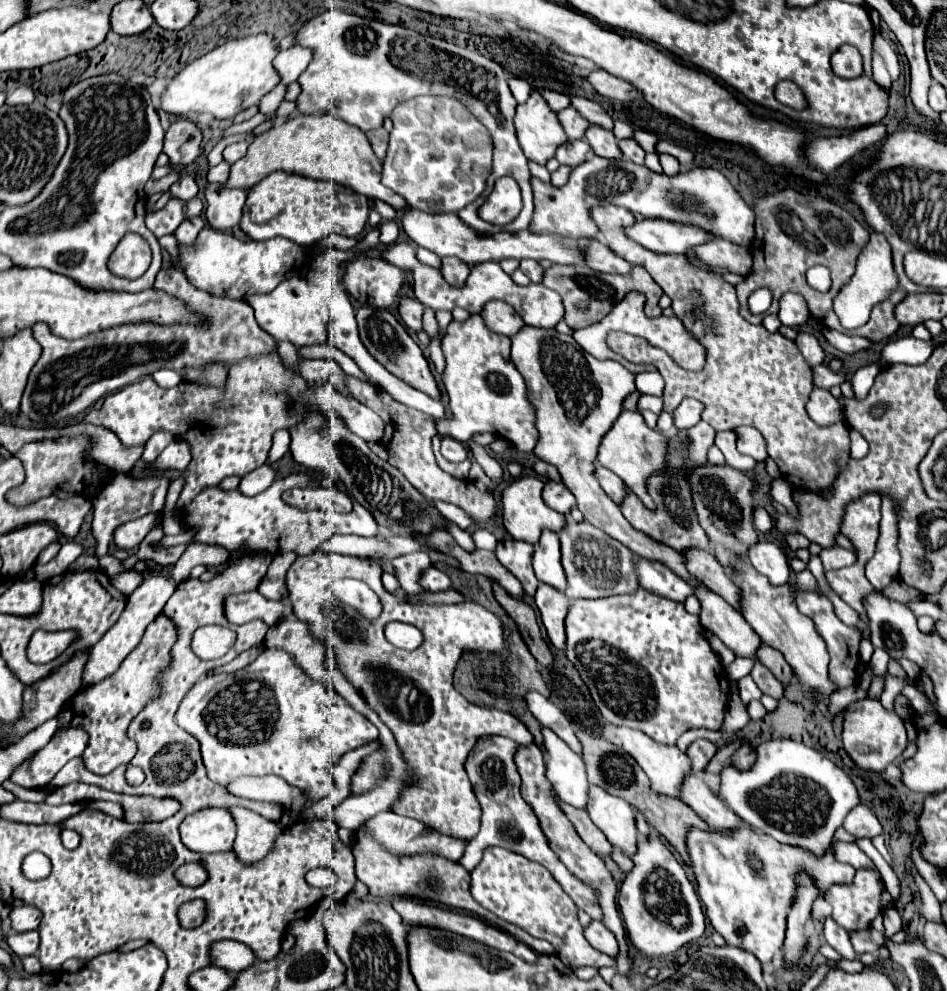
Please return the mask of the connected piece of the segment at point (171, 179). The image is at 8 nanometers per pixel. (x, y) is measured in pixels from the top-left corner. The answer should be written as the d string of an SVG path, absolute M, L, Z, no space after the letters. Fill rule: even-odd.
M170 173L157 180L150 179L146 183L144 191L146 195L150 197L158 192L169 190L170 186L178 180L178 178L180 178L180 174Z

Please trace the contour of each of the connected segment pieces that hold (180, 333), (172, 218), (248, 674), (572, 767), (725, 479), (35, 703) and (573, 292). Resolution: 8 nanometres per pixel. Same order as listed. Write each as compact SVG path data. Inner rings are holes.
M162 268L156 276L154 288L160 288L180 300L186 302L188 308L192 308L194 312L204 314L208 320L196 328L196 326L156 326L156 324L124 324L118 328L110 328L106 332L96 332L72 342L60 340L58 336L50 334L50 330L42 324L36 324L32 328L34 338L38 340L38 344L42 346L42 356L40 360L34 364L26 388L24 388L24 414L30 420L42 422L42 424L50 424L62 418L72 418L76 414L80 414L82 410L86 410L88 406L92 406L100 396L110 394L114 390L120 390L126 384L132 384L144 376L154 374L160 368L170 368L176 372L182 372L184 368L202 368L210 362L224 362L224 364L236 364L246 356L260 356L260 354L274 354L278 350L276 340L268 334L262 332L262 328L256 324L254 320L254 310L240 302L240 300L230 300L230 298L222 298L222 296L210 296L208 292L196 290L194 286L188 284L186 276L176 270L176 268Z
M170 196L168 204L154 212L152 216L146 216L146 228L154 234L154 236L164 236L164 234L174 234L174 230L178 228L178 224L186 218L186 216L200 216L202 212L202 200L194 198L194 200L174 200L174 196Z
M264 648L250 666L232 676L200 678L180 702L176 720L186 732L198 738L202 760L212 782L228 786L240 776L276 774L288 784L308 792L312 802L322 800L332 790L334 778L330 768L342 754L378 736L378 728L366 716L356 712L342 696L330 692L326 684L312 680L282 648Z
M546 726L542 728L542 736L542 748L546 754L546 776L552 782L558 798L576 808L584 808L588 800L588 780L580 754L572 752L568 744L562 742Z
M702 466L690 474L692 496L698 512L698 520L706 530L710 542L714 542L714 554L724 568L732 568L734 556L744 556L748 546L758 540L752 524L752 480L730 466Z
M92 648L74 654L66 664L54 668L54 670L50 672L50 676L42 678L40 682L36 682L36 684L32 684L32 686L28 686L28 688L24 690L24 710L26 710L26 720L18 722L18 724L12 728L12 732L14 732L16 736L34 730L36 726L44 724L48 718L54 718L54 716L62 710L64 700L70 700L70 696L74 696L74 692L78 692L78 690L82 688L82 672L84 672L84 666L86 666L86 660L88 660L90 652L92 652Z
M554 264L548 270L544 270L542 284L546 288L556 290L562 296L564 308L566 308L564 320L572 330L580 330L580 328L586 328L586 326L594 324L594 322L600 322L614 308L614 304L618 304L622 300L622 296L626 296L626 292L642 292L646 296L646 304L644 304L646 316L650 316L650 318L662 316L662 308L658 306L660 298L664 296L662 288L654 282L654 278L650 278L646 268L642 268L642 266L634 266L630 274L620 276L620 274L596 272L596 270L590 270L590 268L582 266L582 264L568 264L568 266ZM580 302L584 302L586 308L578 308Z

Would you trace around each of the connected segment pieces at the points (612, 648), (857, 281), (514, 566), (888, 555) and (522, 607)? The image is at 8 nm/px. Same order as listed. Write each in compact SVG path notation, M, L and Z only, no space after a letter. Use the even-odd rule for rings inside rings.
M638 588L638 592L630 596L572 600L566 616L566 656L580 672L604 720L642 730L656 742L676 744L678 736L686 730L718 730L724 720L730 680L726 680L726 672L712 652L704 632L706 628L700 618L686 612L684 604Z
M872 232L866 248L862 248L862 252L858 256L854 276L850 278L848 284L842 286L842 290L834 298L834 312L838 314L840 324L844 328L852 330L852 328L864 326L870 318L870 310L874 308L874 304L888 300L890 292L898 290L898 276L896 276L892 264L892 252L890 252L890 244L886 242L886 236L880 232Z
M502 540L496 546L496 558L522 582L522 588L528 596L534 596L540 584L532 568L532 552L532 544L518 540Z
M882 498L880 538L876 544L874 558L866 562L866 578L878 590L886 588L898 574L900 554L896 548L896 540L898 540L898 526L896 526L894 504L890 498Z
M494 584L492 586L494 590L494 598L500 602L500 606L508 612L508 616L518 624L518 630L530 650L530 654L542 664L542 666L550 666L552 664L552 654L540 634L540 628L538 628L538 622L536 622L536 612L532 610L530 604L526 604L524 600L520 598L514 598L510 596L502 586Z

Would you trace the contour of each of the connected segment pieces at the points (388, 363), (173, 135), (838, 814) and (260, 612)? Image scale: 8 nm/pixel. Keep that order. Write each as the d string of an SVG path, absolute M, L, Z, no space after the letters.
M362 306L356 312L356 322L358 322L358 332L360 332L360 340L366 346L366 350L396 378L400 378L402 382L410 384L416 390L422 390L424 394L428 394L434 400L440 400L440 388L434 380L434 374L430 370L430 364L424 356L424 352L420 350L420 346L410 338L410 334L406 332L406 328L396 320L396 316L390 310L380 310L380 308L372 308L372 306Z
M184 118L170 124L164 138L164 154L168 154L172 164L192 164L202 152L202 130Z
M770 740L760 744L756 748L756 762L750 770L738 770L730 764L720 772L720 780L718 794L738 818L742 818L748 826L774 836L780 844L802 848L816 858L822 858L828 852L834 832L842 826L846 814L860 802L860 794L844 770L820 752L814 752L814 748L806 748L794 740Z
M258 590L254 592L242 592L236 596L226 596L224 614L228 622L250 622L250 620L262 620L268 626L274 626L284 618L292 614L292 606L276 600L266 600Z

